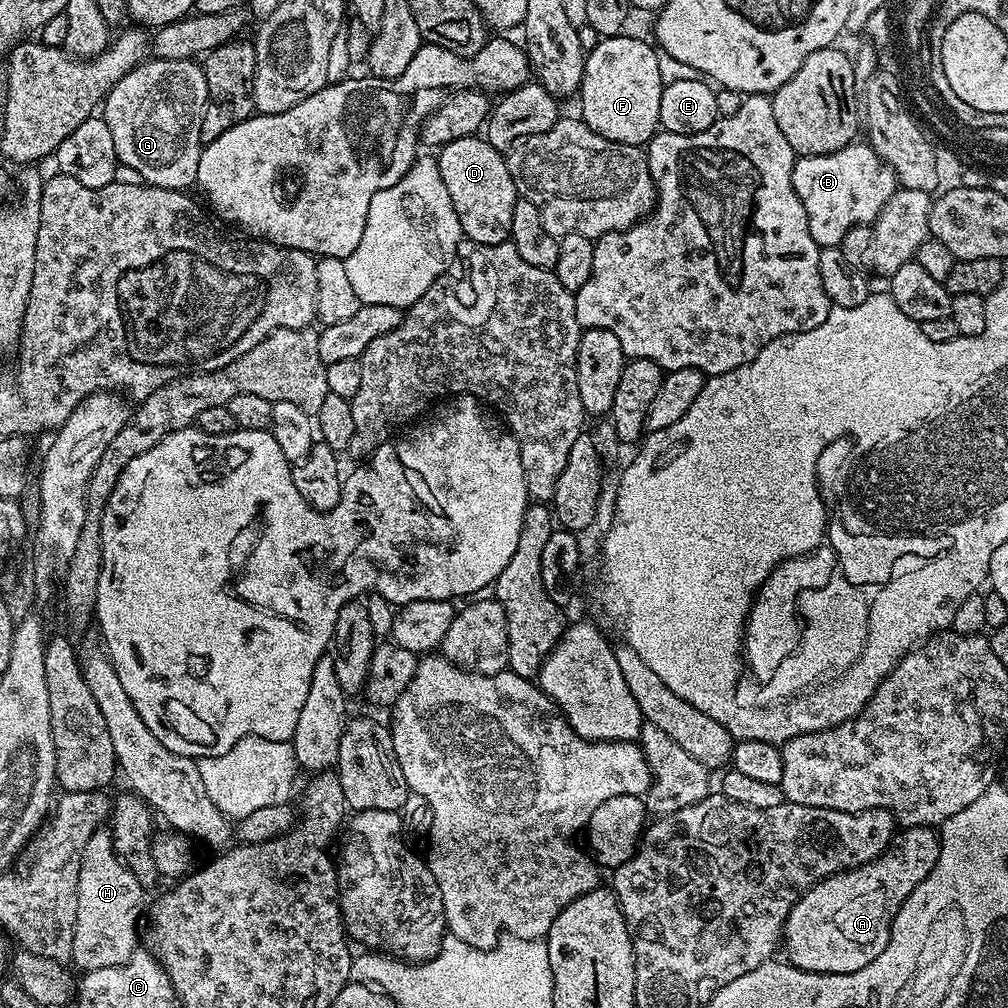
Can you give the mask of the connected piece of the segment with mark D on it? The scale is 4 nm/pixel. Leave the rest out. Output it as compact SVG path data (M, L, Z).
M479 135L458 138L445 144L438 152L438 163L442 182L446 186L446 194L450 194L450 202L454 202L454 214L458 214L460 231L465 237L469 236L472 244L503 244L512 235L512 219L514 206L517 202L514 178L510 178L510 170L505 153L494 150L487 139Z

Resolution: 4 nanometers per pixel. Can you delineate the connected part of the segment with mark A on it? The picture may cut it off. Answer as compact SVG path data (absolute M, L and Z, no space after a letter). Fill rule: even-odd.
M904 828L877 860L835 872L800 897L784 920L782 952L796 968L846 974L870 966L886 950L892 917L901 900L934 870L940 837L931 828Z

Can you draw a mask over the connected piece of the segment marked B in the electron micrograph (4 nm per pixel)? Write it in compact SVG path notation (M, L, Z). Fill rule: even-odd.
M861 142L850 143L842 150L831 152L825 156L800 156L799 159L797 159L796 165L794 166L794 170L792 171L792 185L798 194L798 198L802 202L802 210L806 210L806 222L810 226L810 234L814 238L814 242L820 245L821 248L835 248L839 246L842 242L842 238L848 233L848 231L851 230L853 225L871 225L879 218L880 211L884 209L884 204L886 202L890 202L892 195L898 191L898 177L896 171L894 171L892 167L880 159L880 155L878 155L877 152L872 149L871 143L860 143Z

